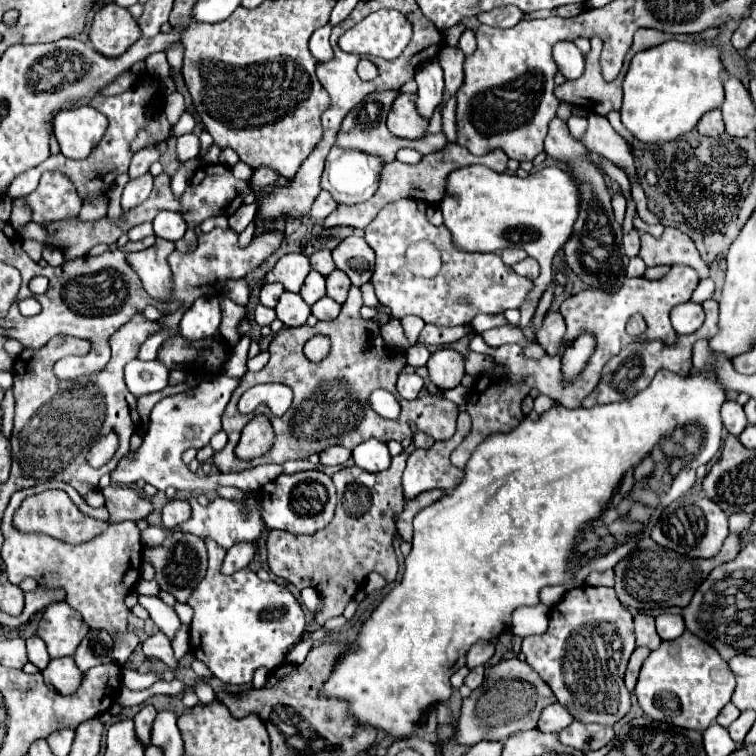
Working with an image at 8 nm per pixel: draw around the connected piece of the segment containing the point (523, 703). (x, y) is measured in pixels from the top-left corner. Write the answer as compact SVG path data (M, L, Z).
M504 659L494 667L486 669L484 685L480 687L482 695L474 705L474 695L462 701L462 715L456 727L456 743L472 745L480 741L500 741L504 743L510 735L524 729L536 729L540 713L544 707L556 701L548 683L530 669L526 661Z

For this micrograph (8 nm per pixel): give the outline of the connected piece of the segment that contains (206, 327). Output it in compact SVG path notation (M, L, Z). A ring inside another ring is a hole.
M200 297L184 313L180 321L180 333L188 341L200 341L202 337L212 337L220 327L220 301L218 297Z

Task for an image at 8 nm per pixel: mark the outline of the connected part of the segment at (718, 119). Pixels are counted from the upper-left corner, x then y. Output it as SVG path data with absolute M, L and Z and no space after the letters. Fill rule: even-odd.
M712 109L712 111L708 111L708 113L702 117L702 121L698 123L696 129L698 129L702 135L706 135L706 137L722 135L722 133L724 133L724 121L722 121L722 113L720 113L720 109Z

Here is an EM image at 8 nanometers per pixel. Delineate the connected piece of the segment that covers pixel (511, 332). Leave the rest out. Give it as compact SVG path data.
M512 325L488 329L482 333L482 337L484 337L486 345L490 345L490 347L500 347L506 343L516 343L516 341L520 341L520 345L526 345L526 337L522 335L522 331L518 327L512 327Z

